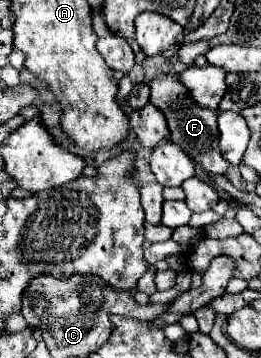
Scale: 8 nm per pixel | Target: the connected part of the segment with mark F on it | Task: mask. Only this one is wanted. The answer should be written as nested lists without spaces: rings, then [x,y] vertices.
[[[170,74],[154,76],[150,80],[150,104],[164,114],[170,128],[170,140],[176,146],[180,146],[204,170],[212,174],[226,174],[230,164],[222,156],[218,156],[218,128],[216,128],[214,110],[194,102],[186,86],[176,76],[170,76]]]

